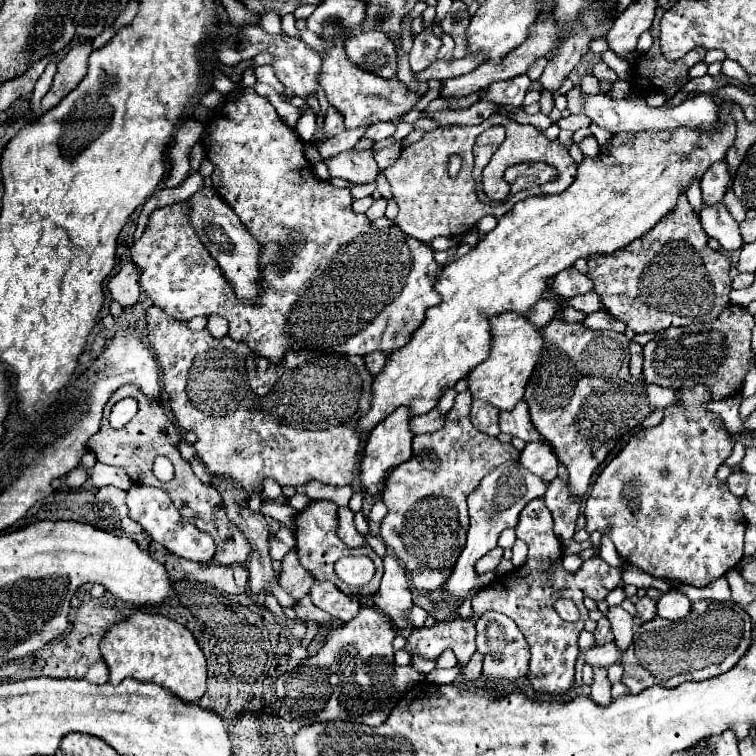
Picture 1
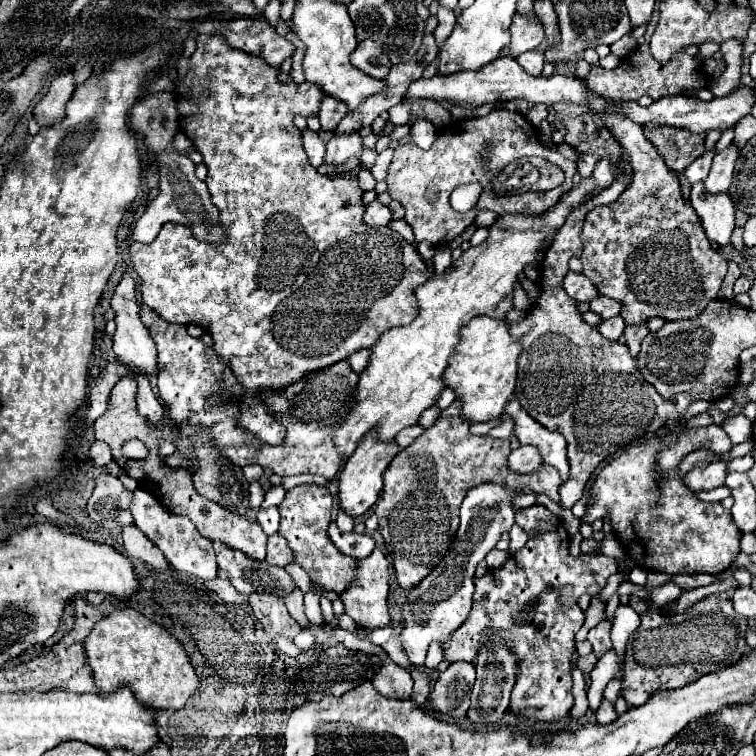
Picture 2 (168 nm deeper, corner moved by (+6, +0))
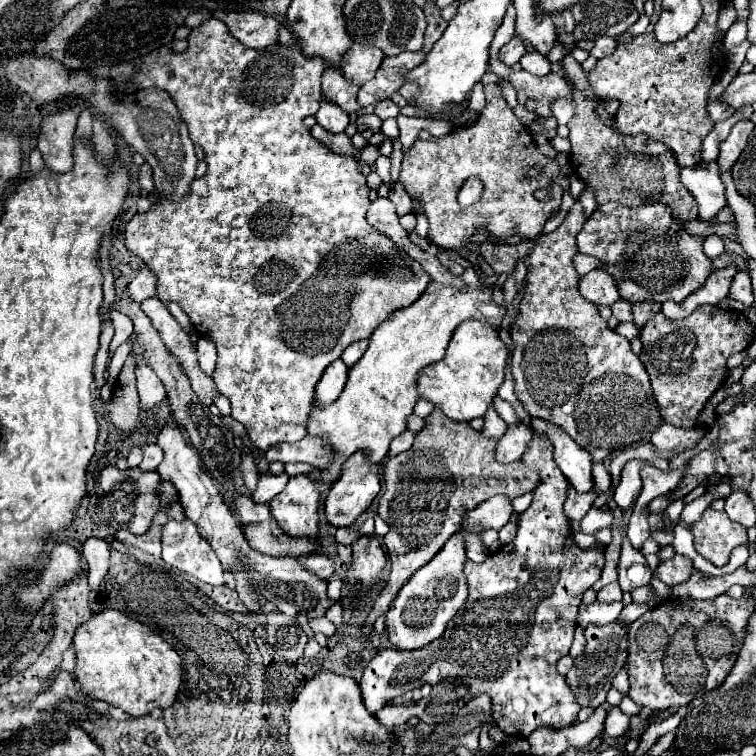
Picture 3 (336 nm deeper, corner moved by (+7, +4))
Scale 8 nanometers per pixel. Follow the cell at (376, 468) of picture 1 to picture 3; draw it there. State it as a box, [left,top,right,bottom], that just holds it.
[325,451,381,527]

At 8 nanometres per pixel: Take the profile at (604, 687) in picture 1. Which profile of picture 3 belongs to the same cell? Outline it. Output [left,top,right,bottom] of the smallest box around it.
[605,707,629,737]

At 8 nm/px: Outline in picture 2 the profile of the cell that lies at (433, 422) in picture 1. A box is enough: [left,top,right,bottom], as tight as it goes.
[396,425,424,449]

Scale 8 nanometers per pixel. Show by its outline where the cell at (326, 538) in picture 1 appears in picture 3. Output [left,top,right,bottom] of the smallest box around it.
[269,475,321,541]

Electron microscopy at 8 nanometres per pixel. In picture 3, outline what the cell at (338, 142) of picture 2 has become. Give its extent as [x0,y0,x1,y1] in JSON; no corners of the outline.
[315,99,349,133]

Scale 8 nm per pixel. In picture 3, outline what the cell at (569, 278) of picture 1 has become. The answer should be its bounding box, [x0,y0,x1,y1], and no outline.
[579,271,619,305]

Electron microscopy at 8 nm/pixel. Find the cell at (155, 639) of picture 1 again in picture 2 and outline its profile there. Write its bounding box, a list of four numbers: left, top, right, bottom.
[84,609,200,711]

